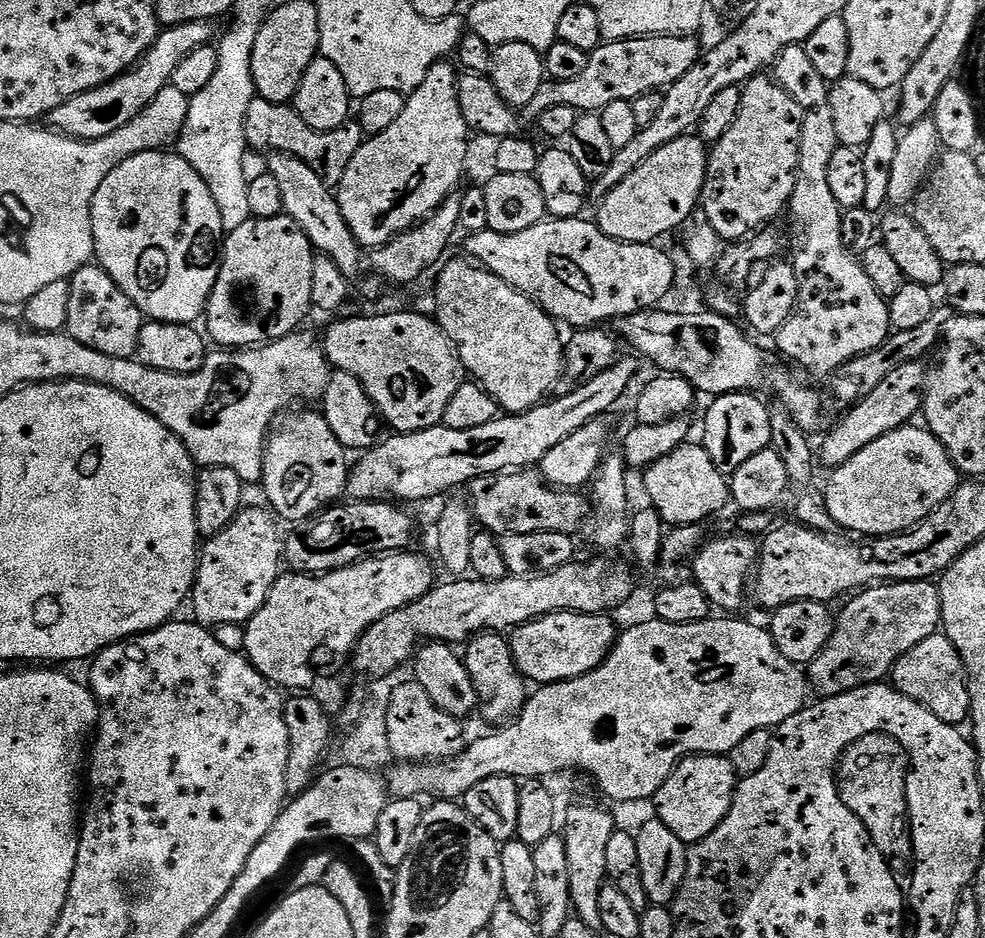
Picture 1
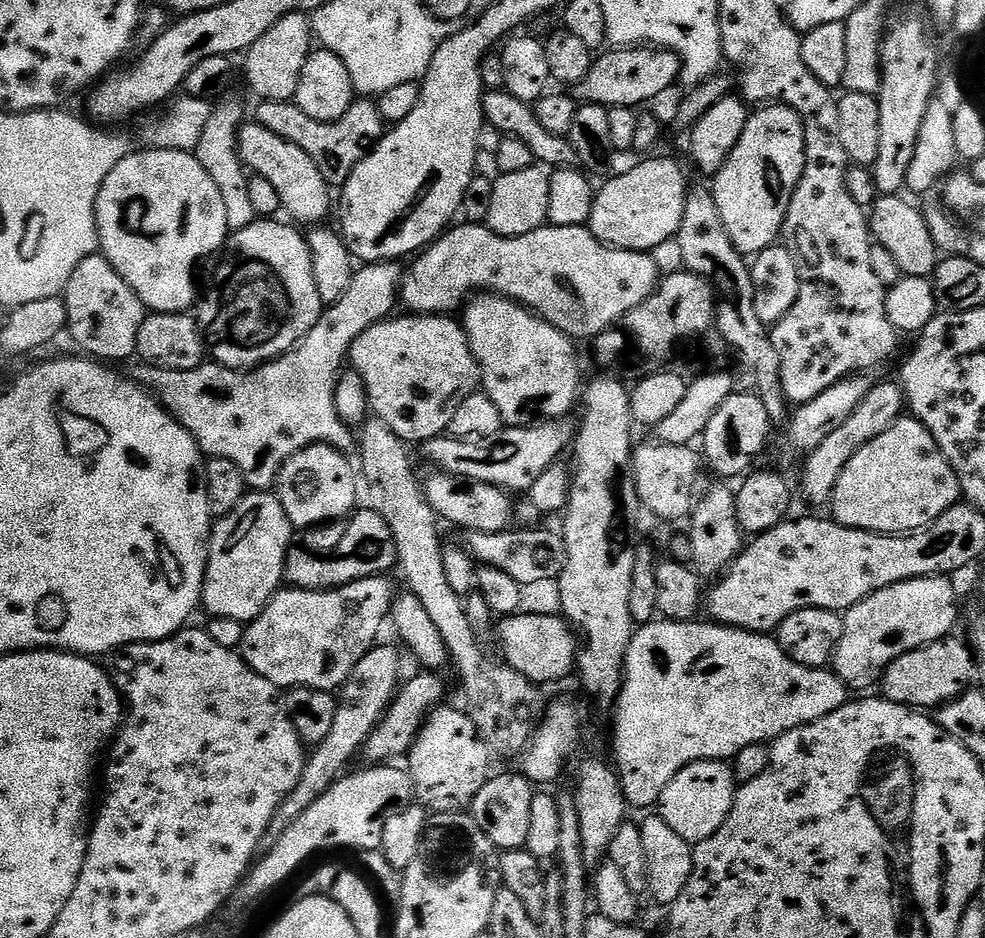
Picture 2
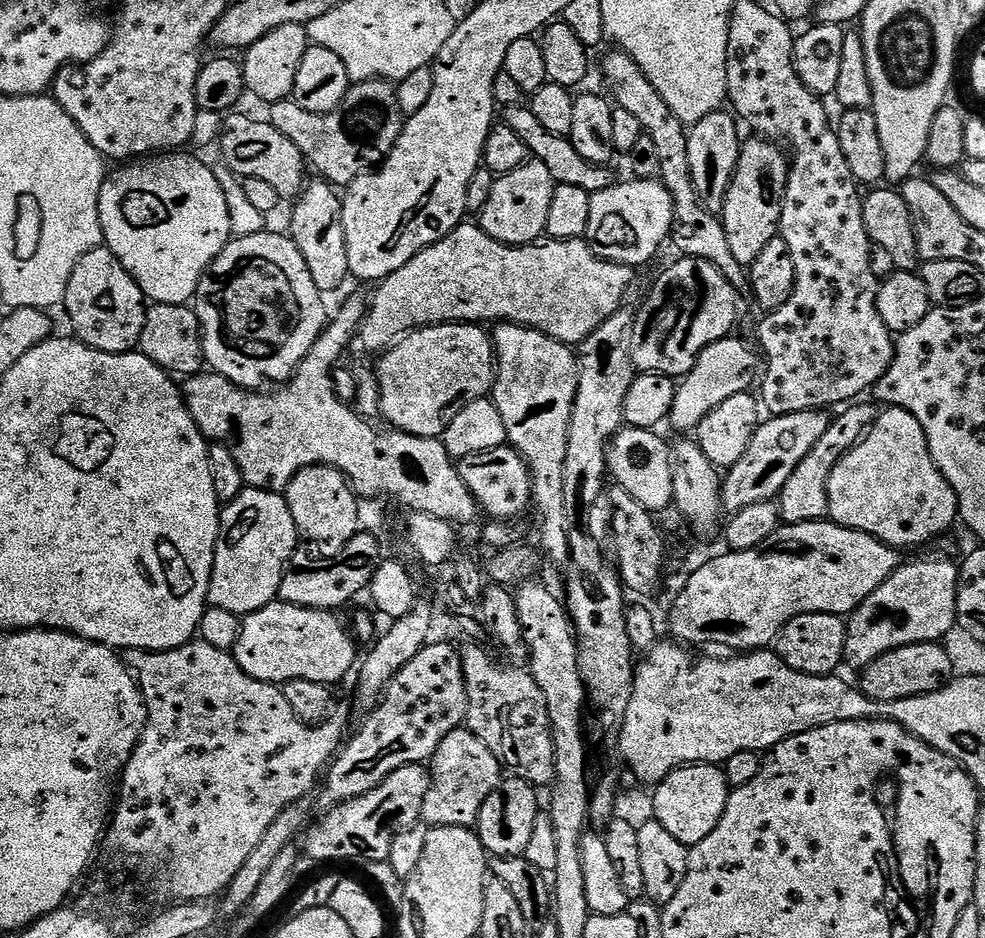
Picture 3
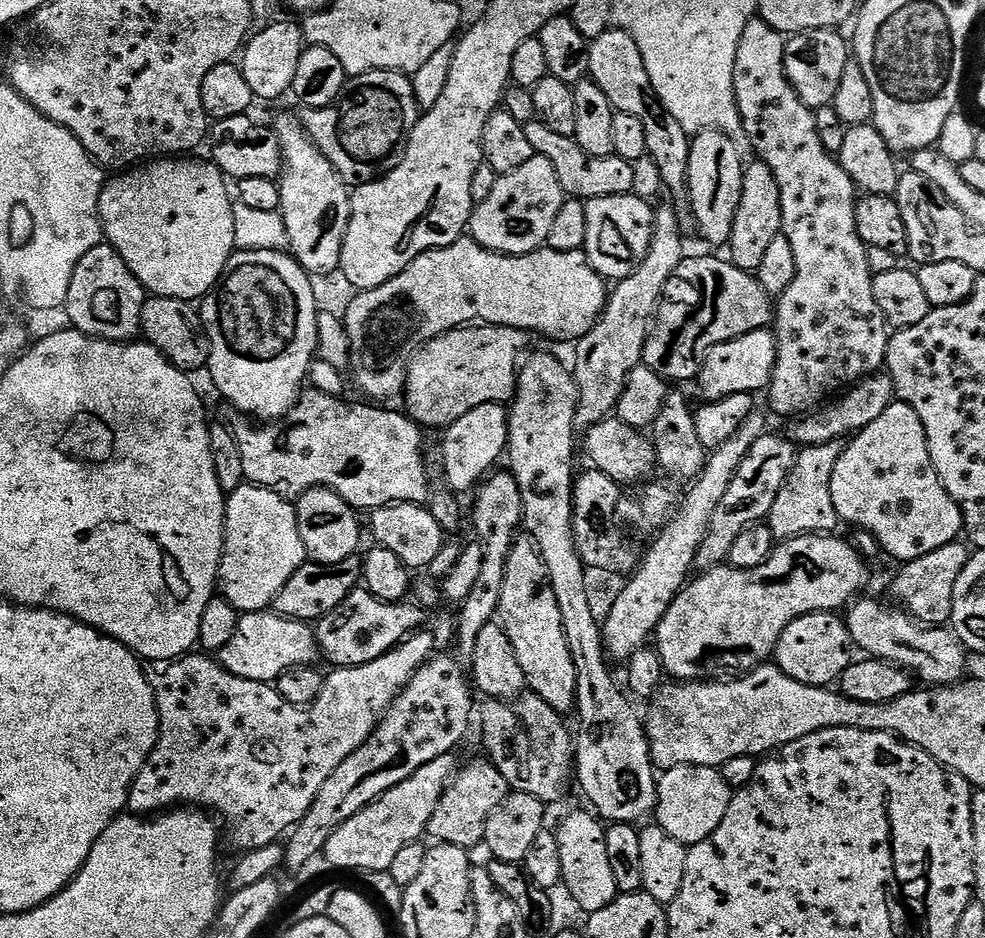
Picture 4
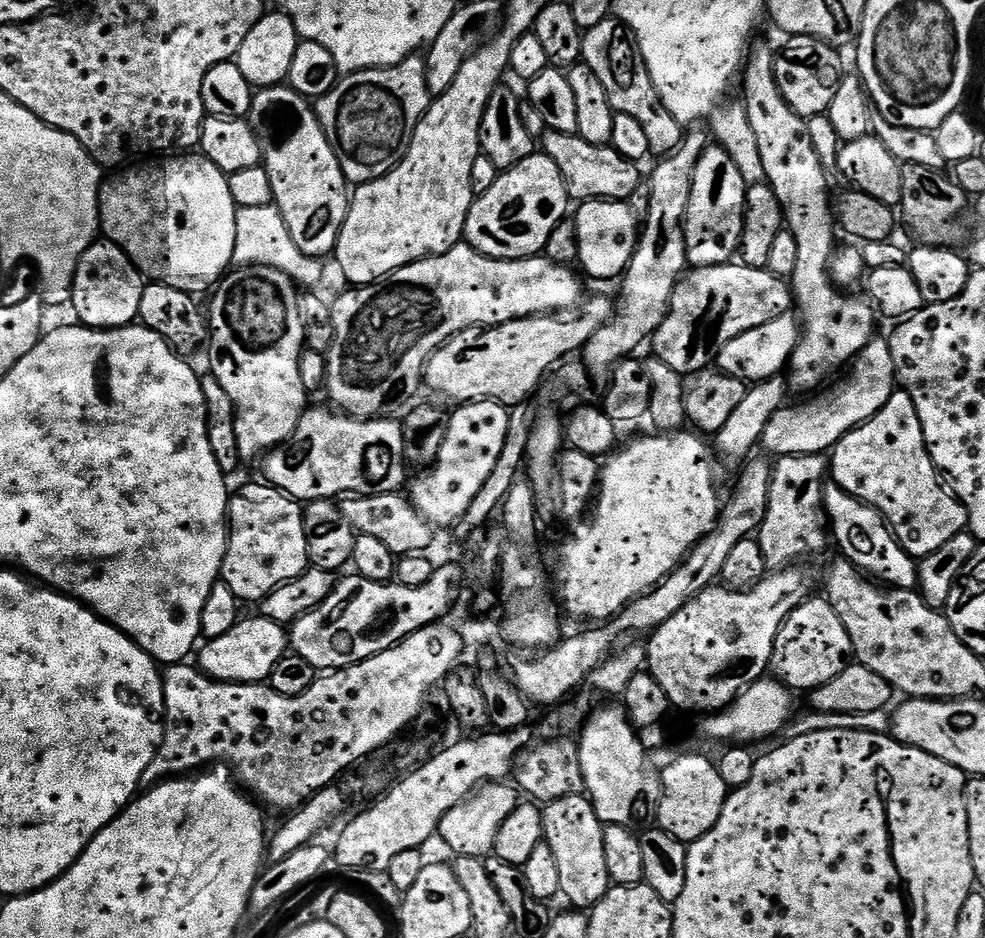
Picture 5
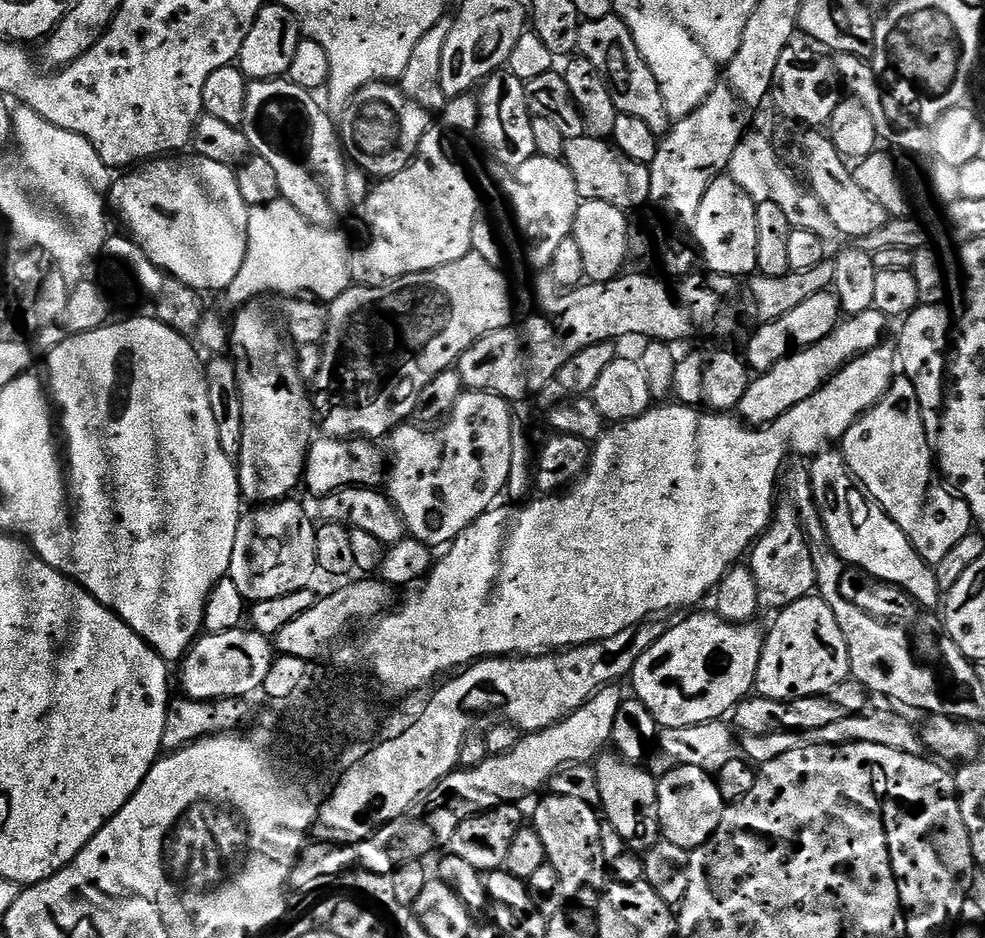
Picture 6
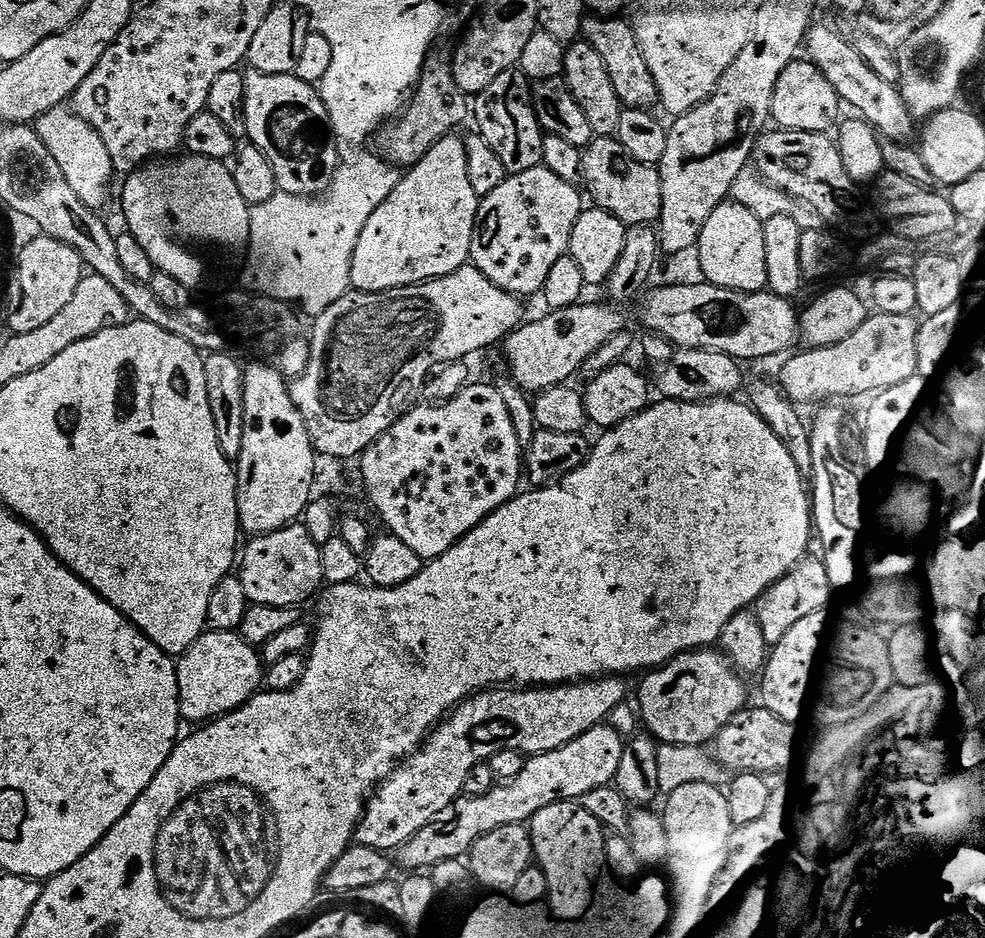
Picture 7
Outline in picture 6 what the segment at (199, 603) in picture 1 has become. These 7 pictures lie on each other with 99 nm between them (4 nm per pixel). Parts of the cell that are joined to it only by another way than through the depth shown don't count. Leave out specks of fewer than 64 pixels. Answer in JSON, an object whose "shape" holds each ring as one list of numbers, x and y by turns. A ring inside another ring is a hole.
{"shape":[[285,498,274,504,266,504,263,506,253,507,253,512,245,511,240,517,240,525,238,526,238,534,234,538,234,554,230,558,230,566,228,567,227,579,234,582,234,586,238,586,238,591,242,593,245,602,255,602,257,600,265,600,266,598,282,598,282,594,294,594,294,590,302,590,309,587,313,582,312,579,318,576,316,567,316,529,317,525,312,524,312,520,308,517,308,512,300,504,295,504,295,499]]}

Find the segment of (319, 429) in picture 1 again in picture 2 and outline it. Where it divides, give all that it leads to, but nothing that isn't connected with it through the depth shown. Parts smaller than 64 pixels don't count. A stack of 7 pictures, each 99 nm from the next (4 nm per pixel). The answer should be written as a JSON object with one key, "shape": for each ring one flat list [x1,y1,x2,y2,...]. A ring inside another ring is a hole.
{"shape":[[312,444,285,460,280,467,274,495,282,502,282,510,286,510,286,518,293,529,312,528,327,520,343,521,351,517,357,507,358,472,353,461,351,464,344,456,347,455,341,449,331,448,328,444]]}

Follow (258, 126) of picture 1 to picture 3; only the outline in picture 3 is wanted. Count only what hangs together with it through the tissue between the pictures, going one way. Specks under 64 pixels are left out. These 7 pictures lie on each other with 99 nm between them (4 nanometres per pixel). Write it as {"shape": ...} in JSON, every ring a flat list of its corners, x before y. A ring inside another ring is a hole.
{"shape":[[358,80,349,87,342,102,333,112,314,114,302,110,295,100,280,100,267,109,266,119,286,134,304,155,305,161,317,168,319,175,333,186,347,186,365,172,384,163,394,150,404,129,405,117,398,106,396,84,387,80]]}

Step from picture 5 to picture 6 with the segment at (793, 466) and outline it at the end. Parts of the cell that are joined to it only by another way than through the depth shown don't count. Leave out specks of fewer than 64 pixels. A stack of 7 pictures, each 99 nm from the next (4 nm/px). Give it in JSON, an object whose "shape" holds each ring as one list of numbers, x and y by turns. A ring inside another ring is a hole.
{"shape":[[777,503,768,529,760,533,760,539,750,549,750,567,758,586,758,602,761,609,769,608,772,614,816,592,814,561,810,559,810,546,802,534,798,514,792,503]]}

